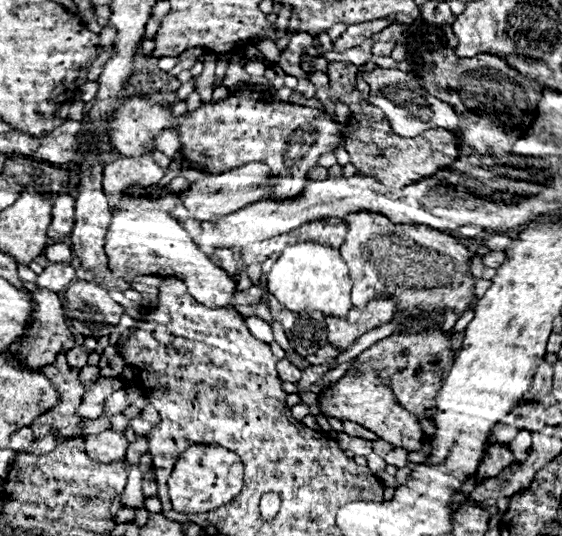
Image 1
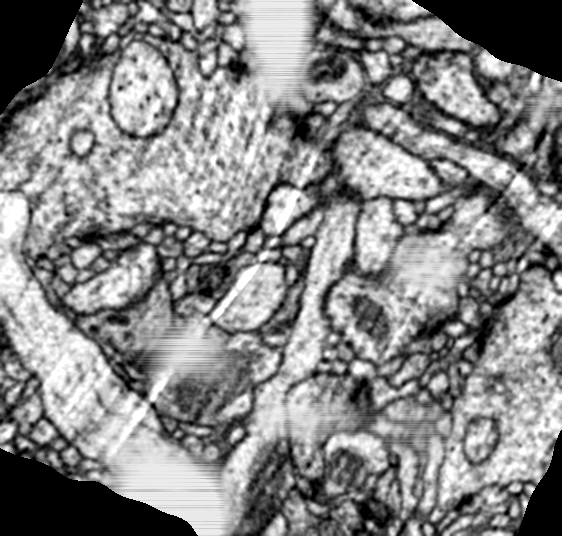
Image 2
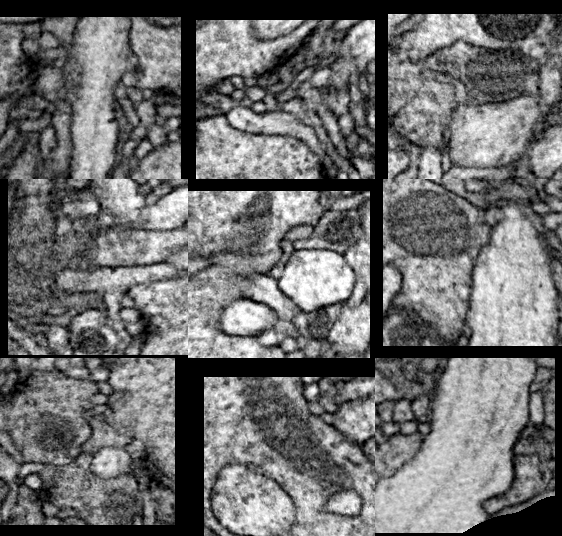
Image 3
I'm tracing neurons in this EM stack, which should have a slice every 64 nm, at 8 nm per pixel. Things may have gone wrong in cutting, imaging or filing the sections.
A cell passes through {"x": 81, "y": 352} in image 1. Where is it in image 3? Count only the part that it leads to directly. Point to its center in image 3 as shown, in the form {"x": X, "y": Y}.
{"x": 63, "y": 362}

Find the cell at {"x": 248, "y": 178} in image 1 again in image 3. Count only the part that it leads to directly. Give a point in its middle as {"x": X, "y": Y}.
{"x": 172, "y": 211}

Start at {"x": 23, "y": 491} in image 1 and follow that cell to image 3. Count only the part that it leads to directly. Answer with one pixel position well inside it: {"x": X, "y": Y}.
{"x": 108, "y": 505}

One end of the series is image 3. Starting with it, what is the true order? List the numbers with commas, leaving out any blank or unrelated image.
3, 2, 1

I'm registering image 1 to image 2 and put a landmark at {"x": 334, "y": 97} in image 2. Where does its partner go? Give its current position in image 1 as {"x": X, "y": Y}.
{"x": 101, "y": 292}

